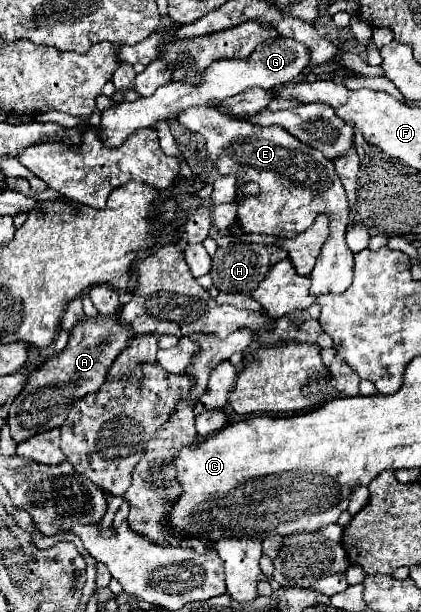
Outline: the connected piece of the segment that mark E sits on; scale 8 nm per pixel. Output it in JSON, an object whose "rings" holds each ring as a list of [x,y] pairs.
{"rings":[[[197,107],[197,109],[185,109],[181,117],[177,117],[181,125],[187,129],[193,129],[201,133],[207,139],[207,155],[209,161],[213,161],[221,175],[235,175],[237,181],[255,181],[261,187],[259,195],[253,197],[237,197],[237,221],[247,233],[261,233],[261,235],[279,235],[283,231],[299,231],[309,229],[319,213],[327,215],[330,221],[330,240],[327,240],[321,250],[321,257],[317,259],[317,265],[313,269],[311,277],[311,289],[309,293],[313,297],[319,297],[323,293],[341,293],[345,291],[353,281],[353,253],[349,251],[345,243],[345,229],[349,225],[349,201],[347,193],[335,173],[333,161],[323,157],[321,151],[297,141],[293,135],[289,135],[285,129],[273,125],[273,127],[261,127],[253,125],[249,121],[237,121],[229,119],[215,107]]]}

